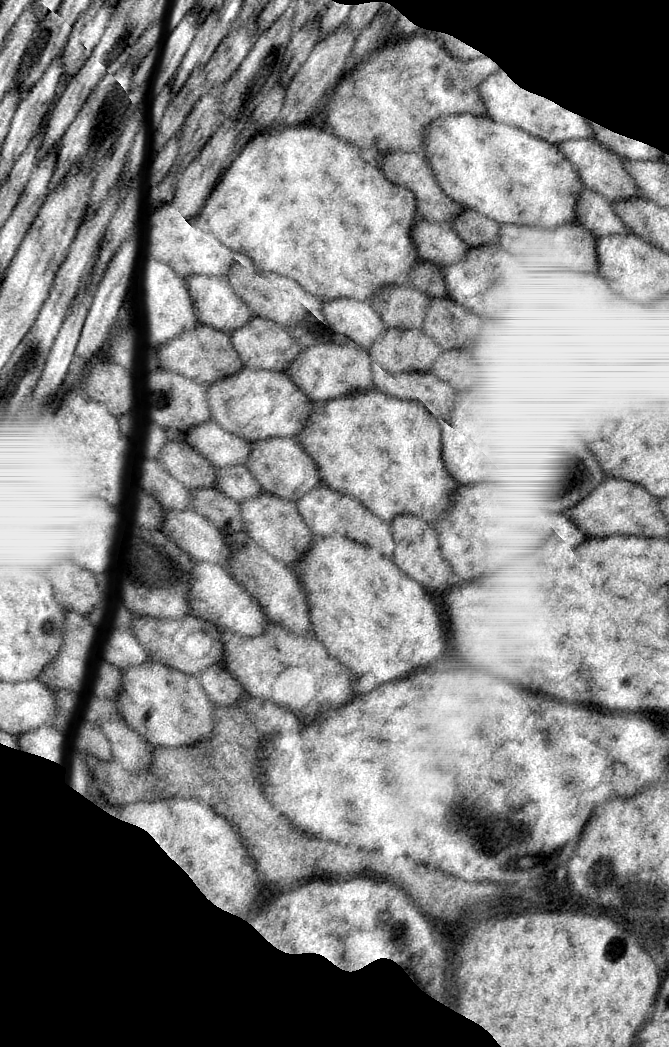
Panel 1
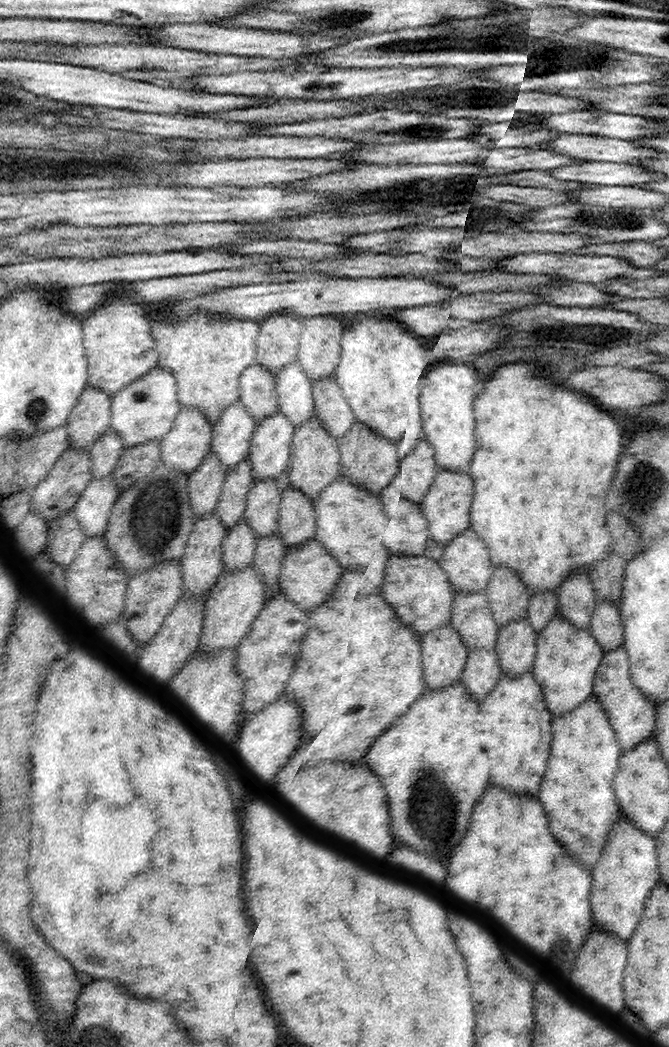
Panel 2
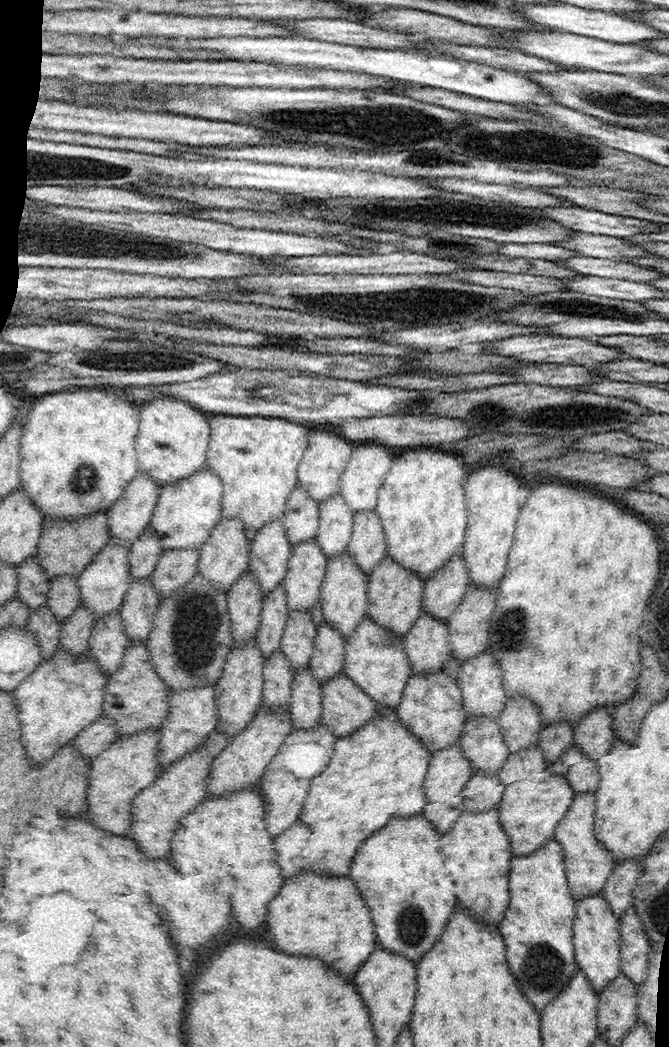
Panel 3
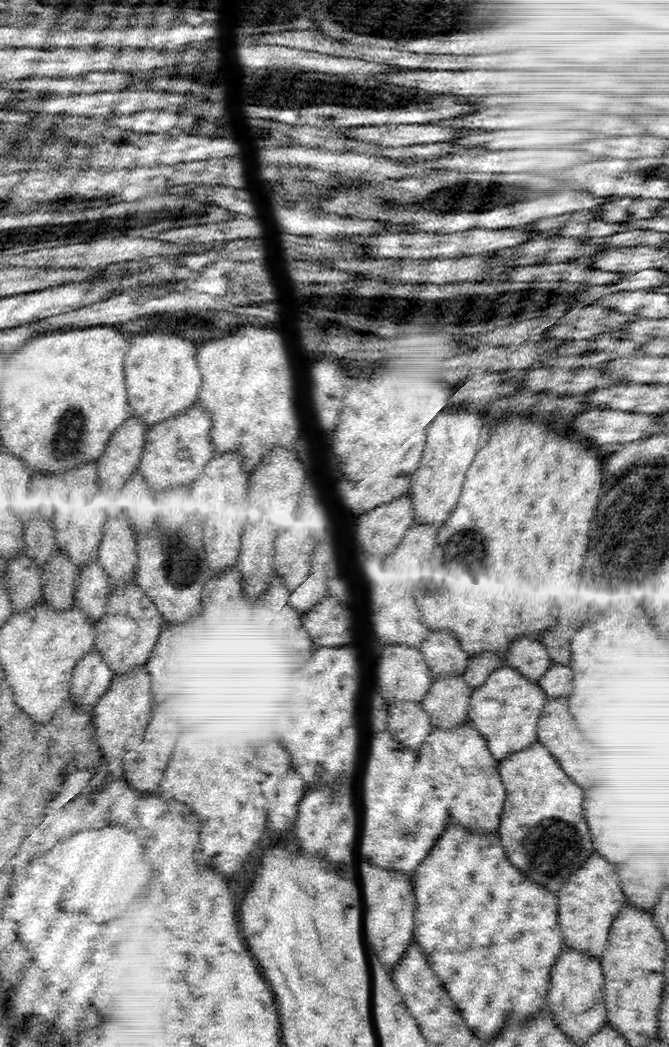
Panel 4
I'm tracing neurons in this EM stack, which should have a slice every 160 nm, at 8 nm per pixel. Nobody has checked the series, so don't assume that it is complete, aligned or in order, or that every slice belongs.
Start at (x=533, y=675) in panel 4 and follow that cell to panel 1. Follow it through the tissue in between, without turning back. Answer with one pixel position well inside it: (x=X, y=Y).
(x=436, y=243)

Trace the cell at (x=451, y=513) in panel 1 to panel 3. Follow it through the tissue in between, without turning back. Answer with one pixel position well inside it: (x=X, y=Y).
(x=310, y=914)

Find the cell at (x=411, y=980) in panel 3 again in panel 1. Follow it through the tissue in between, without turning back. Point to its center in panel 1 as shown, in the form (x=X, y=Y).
(x=616, y=507)

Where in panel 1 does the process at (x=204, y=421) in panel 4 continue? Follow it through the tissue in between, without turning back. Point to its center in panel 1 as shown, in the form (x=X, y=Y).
(x=102, y=542)

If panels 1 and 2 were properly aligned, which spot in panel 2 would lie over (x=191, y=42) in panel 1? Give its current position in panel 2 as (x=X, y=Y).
(x=629, y=257)

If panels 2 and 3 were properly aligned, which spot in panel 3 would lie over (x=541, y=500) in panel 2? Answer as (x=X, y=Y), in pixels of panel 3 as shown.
(x=577, y=594)

